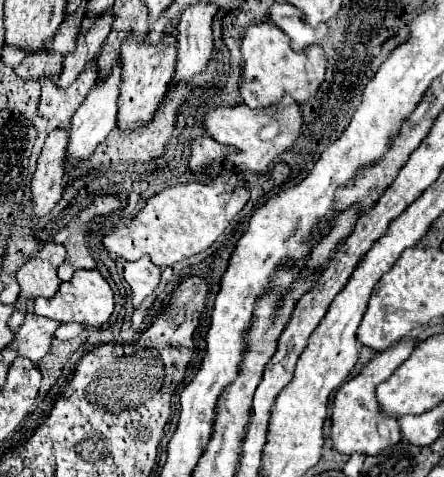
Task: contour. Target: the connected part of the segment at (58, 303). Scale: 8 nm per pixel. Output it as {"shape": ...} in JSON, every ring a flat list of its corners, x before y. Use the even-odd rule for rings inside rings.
{"shape":[[76,270,70,282,62,282,52,298,36,298,34,312,58,322,78,322,84,326,102,326,114,310,114,294,110,284,98,270]]}

